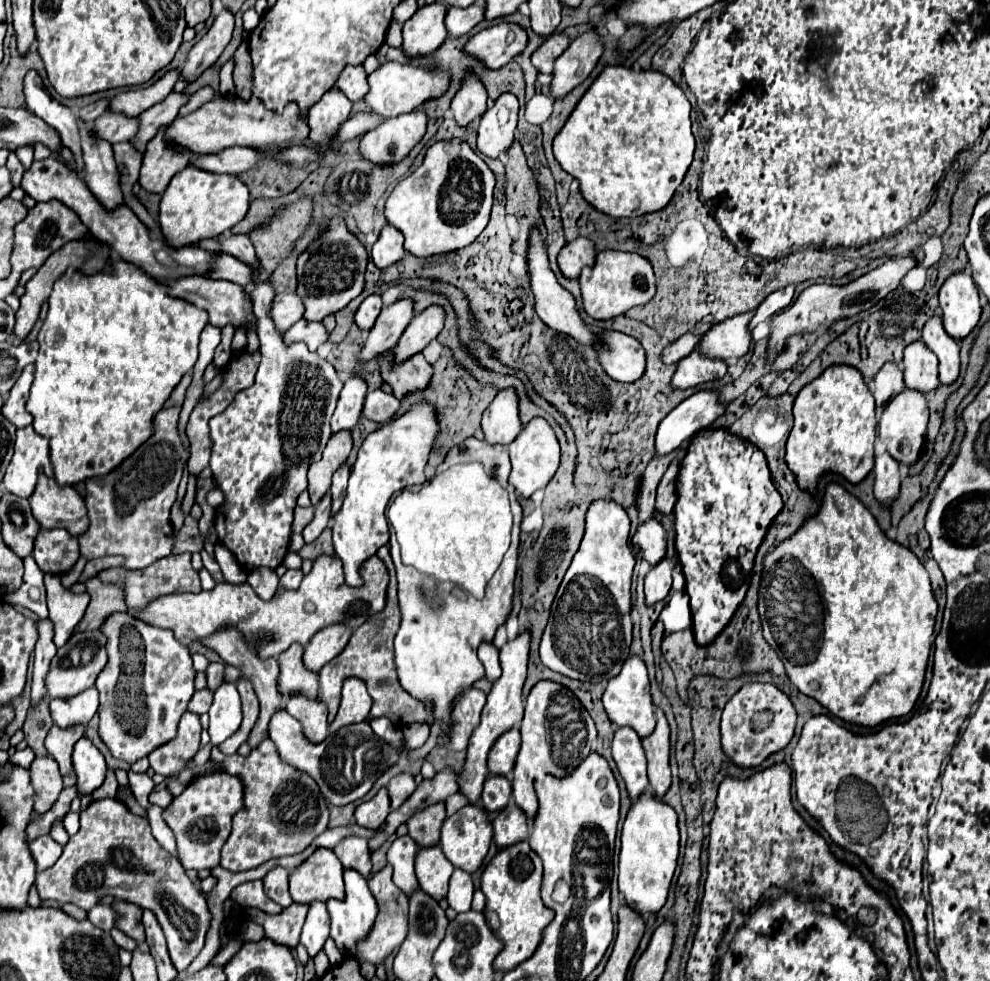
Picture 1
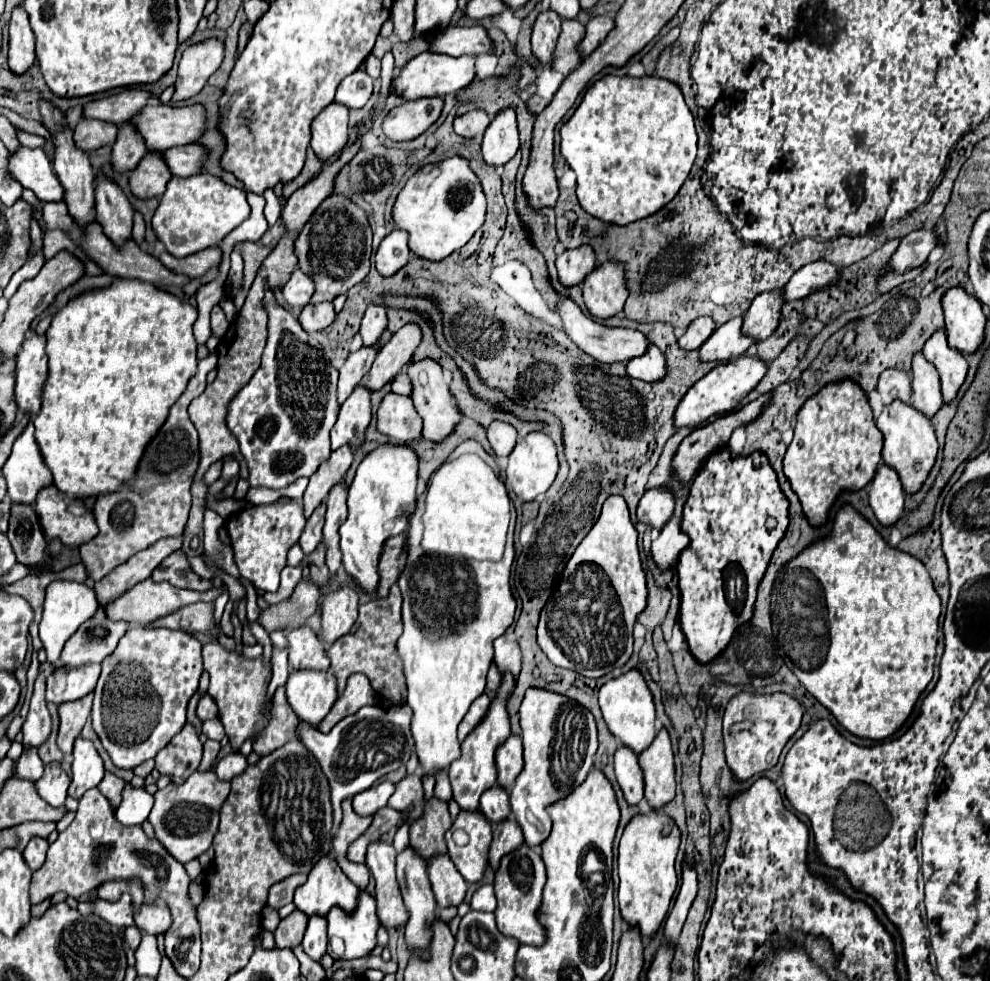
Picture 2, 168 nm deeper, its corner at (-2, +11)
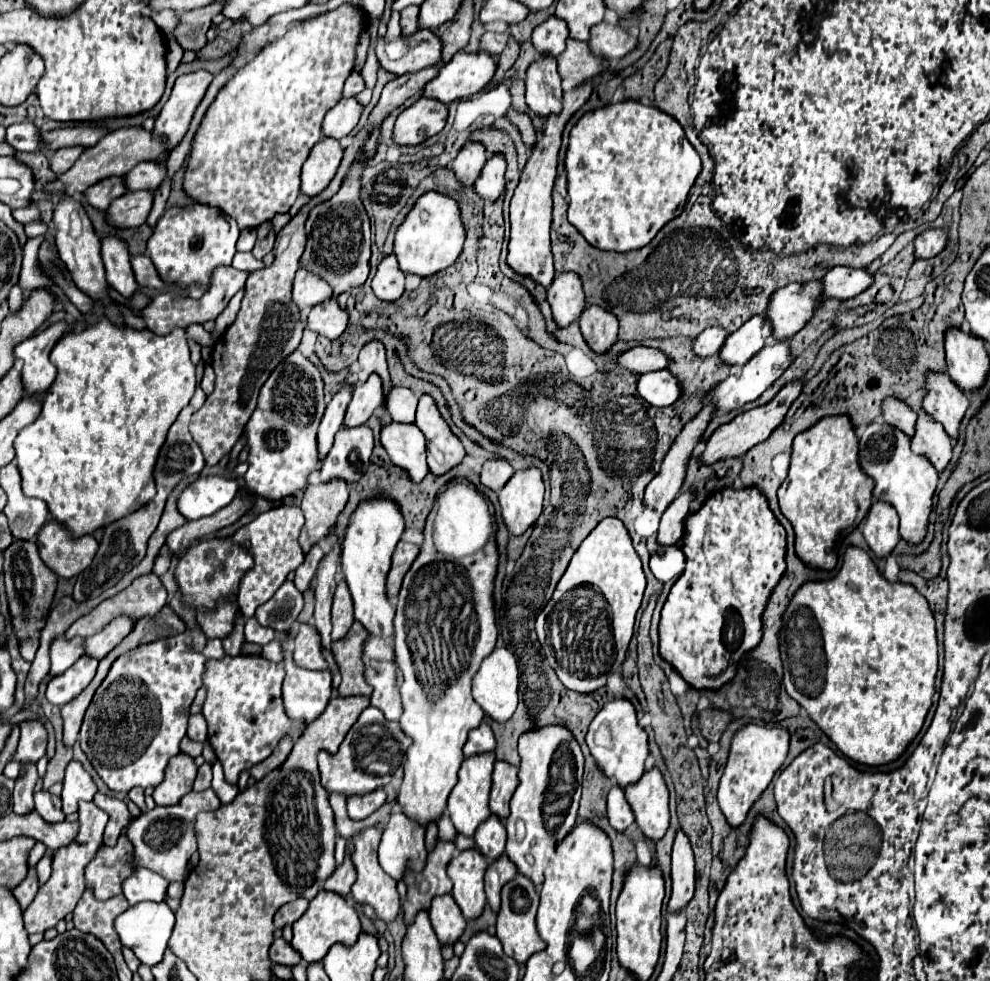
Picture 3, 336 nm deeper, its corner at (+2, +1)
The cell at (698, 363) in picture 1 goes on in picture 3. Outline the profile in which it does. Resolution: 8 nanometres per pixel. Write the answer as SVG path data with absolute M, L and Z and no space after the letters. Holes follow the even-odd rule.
M755 315L741 329L727 337L719 355L729 365L743 365L763 349L765 339L771 337L771 333L773 325L767 321L767 317Z

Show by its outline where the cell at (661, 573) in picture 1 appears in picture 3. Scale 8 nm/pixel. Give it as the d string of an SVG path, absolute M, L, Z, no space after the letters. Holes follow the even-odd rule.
M681 489L681 493L675 497L675 501L665 509L661 515L661 525L659 525L659 545L661 547L671 547L677 545L679 537L683 535L685 519L689 515L689 505L695 499L695 489Z

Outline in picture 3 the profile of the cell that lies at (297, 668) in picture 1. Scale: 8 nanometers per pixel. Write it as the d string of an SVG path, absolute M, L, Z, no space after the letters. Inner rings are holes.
M301 625L299 633L295 637L295 651L293 659L303 669L327 669L327 661L321 655L321 643L319 633L311 625Z

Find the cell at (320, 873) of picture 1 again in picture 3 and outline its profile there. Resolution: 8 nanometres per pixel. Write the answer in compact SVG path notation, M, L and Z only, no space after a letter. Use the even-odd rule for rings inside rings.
M319 891L317 897L309 903L309 911L293 925L293 941L291 947L301 955L305 963L321 963L327 955L327 951L335 945L347 945L351 947L361 933L361 921L357 911L347 905L347 901L331 891Z

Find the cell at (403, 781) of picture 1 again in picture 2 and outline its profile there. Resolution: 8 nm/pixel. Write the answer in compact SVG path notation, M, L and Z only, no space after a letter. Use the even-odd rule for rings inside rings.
M407 775L397 783L397 791L391 795L389 805L397 811L409 811L409 823L423 813L423 785L419 775Z

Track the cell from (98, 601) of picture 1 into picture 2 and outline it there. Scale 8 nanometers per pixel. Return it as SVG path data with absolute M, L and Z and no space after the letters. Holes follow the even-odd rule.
M167 537L151 545L149 549L133 555L129 561L117 565L113 573L105 575L103 579L95 581L95 595L99 601L99 607L109 605L117 597L121 597L125 591L129 591L133 585L145 581L151 577L151 571L173 551L181 549L183 539L181 537Z

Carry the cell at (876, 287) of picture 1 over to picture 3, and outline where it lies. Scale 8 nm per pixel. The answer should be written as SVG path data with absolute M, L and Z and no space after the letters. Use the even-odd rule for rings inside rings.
M927 229L915 239L917 259L931 259L939 255L949 241L949 233L945 229Z

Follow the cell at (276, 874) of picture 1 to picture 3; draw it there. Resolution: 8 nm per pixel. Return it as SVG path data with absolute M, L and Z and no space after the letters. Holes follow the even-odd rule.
M297 899L293 903L287 903L285 907L281 907L281 911L277 911L277 915L275 915L275 927L283 929L285 925L293 925L307 911L307 907L309 907L307 899Z

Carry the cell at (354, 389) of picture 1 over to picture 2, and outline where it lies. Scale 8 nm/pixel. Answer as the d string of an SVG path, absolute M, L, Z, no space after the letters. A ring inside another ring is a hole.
M357 385L347 401L341 405L339 419L333 425L331 449L339 449L349 443L351 449L357 449L365 439L365 429L371 421L371 399L369 391L363 385Z

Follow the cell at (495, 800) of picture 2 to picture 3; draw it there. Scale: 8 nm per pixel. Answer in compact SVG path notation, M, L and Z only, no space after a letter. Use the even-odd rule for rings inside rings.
M491 815L489 821L481 823L481 827L477 827L477 833L475 833L477 849L489 859L489 863L503 855L505 839L507 839L505 825L495 815Z

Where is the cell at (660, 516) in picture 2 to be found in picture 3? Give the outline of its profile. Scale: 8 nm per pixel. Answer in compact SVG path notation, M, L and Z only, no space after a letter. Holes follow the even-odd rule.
M709 403L709 405L705 405L705 407L683 427L683 431L679 433L679 437L675 439L675 443L673 443L671 449L667 451L667 455L665 455L665 459L663 459L663 465L661 465L661 471L653 477L653 481L651 481L649 487L645 489L645 499L643 499L643 503L645 503L647 509L655 509L657 513L663 513L663 511L667 509L667 505L677 497L677 493L679 493L679 489L681 489L681 485L683 485L685 473L687 473L687 461L689 461L695 445L701 441L701 437L703 437L707 425L709 425L709 421L713 419L713 413L715 413L715 407Z

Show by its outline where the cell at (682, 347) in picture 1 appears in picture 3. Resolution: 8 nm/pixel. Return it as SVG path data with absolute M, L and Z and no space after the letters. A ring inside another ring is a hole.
M707 329L705 333L701 333L701 335L695 339L693 351L697 351L701 357L715 355L715 353L719 353L719 349L723 347L727 335L729 335L729 331L725 331L725 329Z

